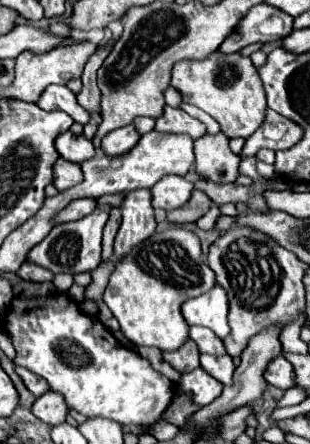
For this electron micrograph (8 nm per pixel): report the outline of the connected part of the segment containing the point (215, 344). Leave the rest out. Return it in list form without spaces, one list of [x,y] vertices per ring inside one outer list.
[[[190,327],[190,339],[196,341],[200,353],[208,353],[208,355],[226,355],[224,343],[220,337],[216,337],[216,333],[212,333],[212,329],[204,329],[204,327]]]

